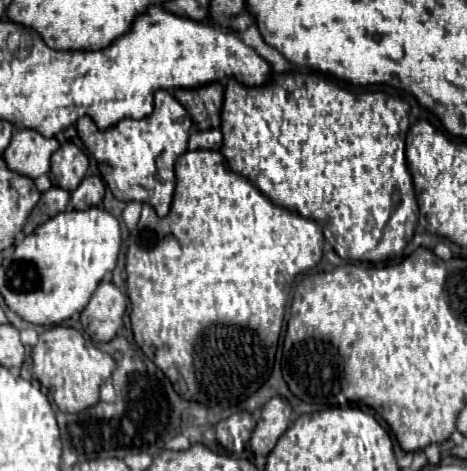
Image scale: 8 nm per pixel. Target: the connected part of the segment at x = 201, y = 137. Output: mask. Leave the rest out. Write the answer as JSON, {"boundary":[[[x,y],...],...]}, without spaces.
{"boundary":[[[207,129],[207,131],[193,131],[189,135],[189,151],[197,149],[221,149],[223,135],[217,129]]]}

